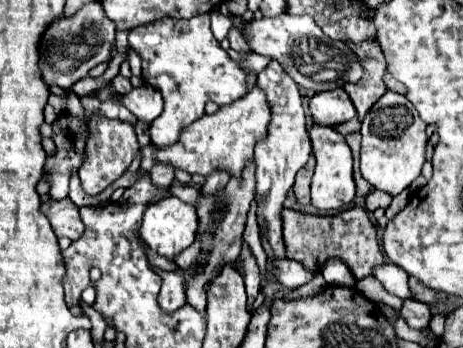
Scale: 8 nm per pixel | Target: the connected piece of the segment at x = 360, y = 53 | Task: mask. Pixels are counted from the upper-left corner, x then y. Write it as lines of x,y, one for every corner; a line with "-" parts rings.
371,39
363,43
347,41
347,47
357,55
359,65
363,67
363,77
357,83
345,83
343,89
349,93
359,119
363,119
363,115
371,109
371,105
387,91
383,83
387,63
381,47

